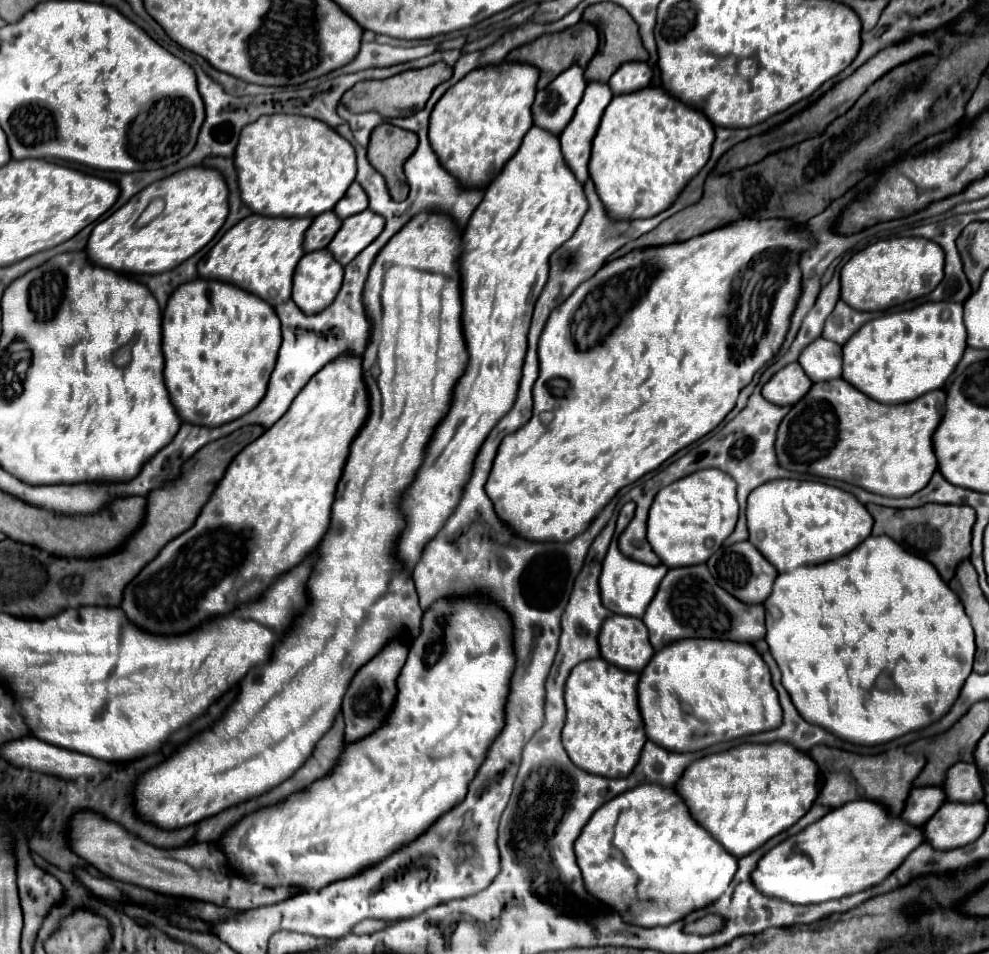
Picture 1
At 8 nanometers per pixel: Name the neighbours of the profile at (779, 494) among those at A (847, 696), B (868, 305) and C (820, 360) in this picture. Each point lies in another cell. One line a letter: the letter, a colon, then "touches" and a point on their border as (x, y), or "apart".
A: touches (825, 561)
B: apart
C: apart

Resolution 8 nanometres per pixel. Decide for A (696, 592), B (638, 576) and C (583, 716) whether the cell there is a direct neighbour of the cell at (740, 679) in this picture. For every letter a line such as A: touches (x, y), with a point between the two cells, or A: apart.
A: touches (705, 638)
B: apart
C: touches (639, 709)

